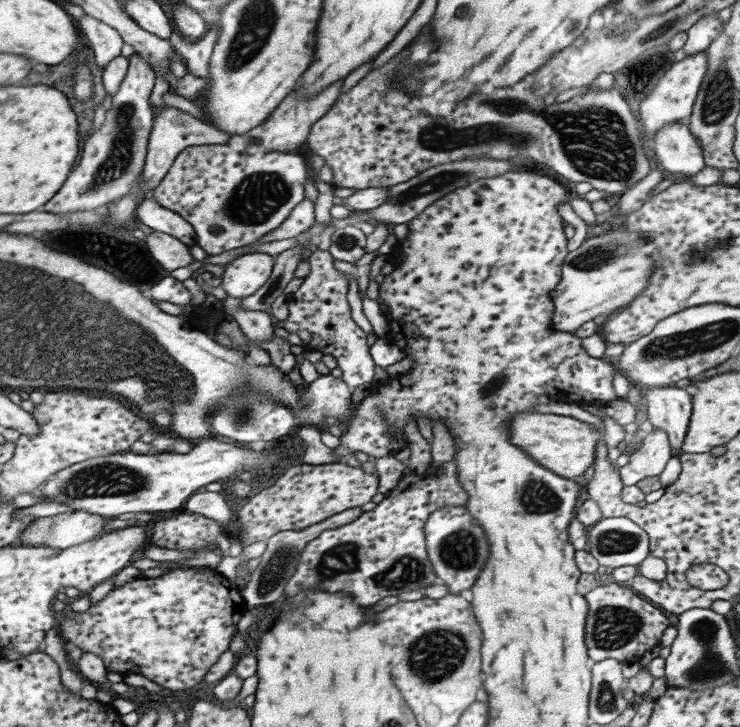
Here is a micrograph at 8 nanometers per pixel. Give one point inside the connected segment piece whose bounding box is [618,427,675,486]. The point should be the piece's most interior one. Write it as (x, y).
(646, 458)

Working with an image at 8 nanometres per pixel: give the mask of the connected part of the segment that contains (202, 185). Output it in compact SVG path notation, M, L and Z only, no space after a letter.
M226 143L205 144L183 148L152 194L159 206L171 210L189 223L196 235L196 246L203 249L207 256L214 256L246 246L280 226L295 204L303 200L303 184L310 177L309 165L299 155L267 152L263 157L255 159L249 154L231 149Z

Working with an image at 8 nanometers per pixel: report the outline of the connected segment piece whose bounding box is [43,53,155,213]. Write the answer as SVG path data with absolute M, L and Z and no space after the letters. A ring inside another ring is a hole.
M139 54L127 57L129 66L117 91L111 96L103 123L83 144L77 166L65 178L61 190L45 202L43 210L67 213L95 208L105 209L129 192L133 180L142 171L154 110L149 95L154 85L151 66Z

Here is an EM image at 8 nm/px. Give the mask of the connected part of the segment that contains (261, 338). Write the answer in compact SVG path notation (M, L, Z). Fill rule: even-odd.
M227 296L222 302L223 312L230 313L230 317L239 325L241 332L249 340L255 342L267 342L273 336L271 328L271 313L253 310L241 310L239 308L241 299Z

